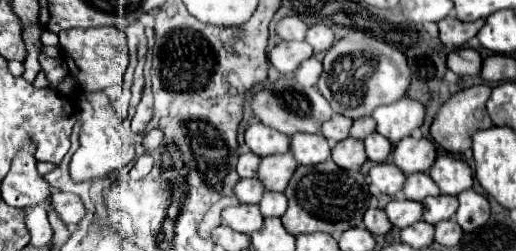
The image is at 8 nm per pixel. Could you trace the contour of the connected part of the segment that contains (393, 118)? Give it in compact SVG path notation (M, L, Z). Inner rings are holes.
M402 97L392 105L378 107L372 113L372 117L378 123L376 131L386 139L390 139L392 145L412 135L412 131L424 123L424 115L426 115L426 107L410 97Z

